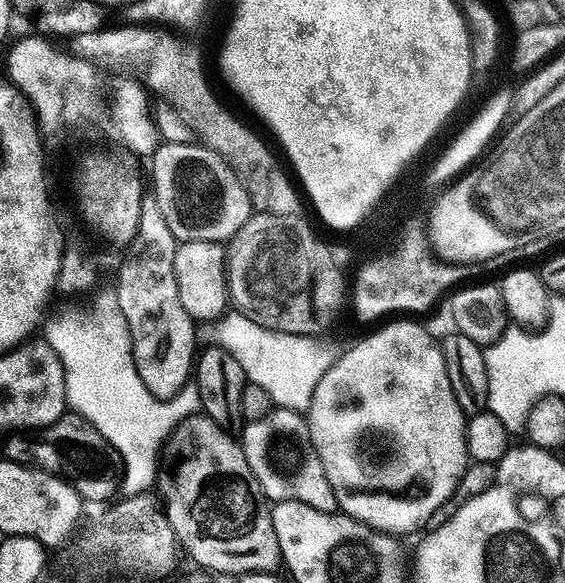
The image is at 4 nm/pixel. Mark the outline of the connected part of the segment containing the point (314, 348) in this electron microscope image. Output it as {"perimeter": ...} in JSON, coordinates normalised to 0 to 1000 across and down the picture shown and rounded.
{"perimeter":[[[404,532],[381,551],[381,588],[405,604],[428,628],[437,657],[464,662],[478,676],[483,695],[490,700],[512,700],[522,707],[538,707],[556,676],[556,662],[584,635],[584,628],[602,609],[604,592],[579,590],[573,580],[558,575],[529,576],[499,573],[471,559],[457,559],[444,542],[423,533]]]}

